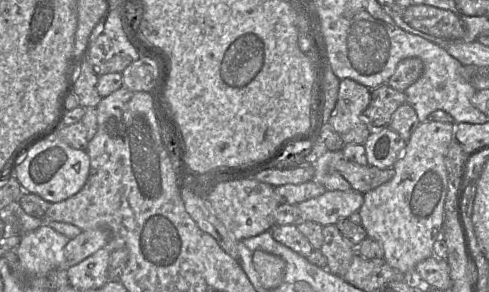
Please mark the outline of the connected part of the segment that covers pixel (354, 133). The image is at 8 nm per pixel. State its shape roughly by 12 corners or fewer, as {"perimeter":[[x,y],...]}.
{"perimeter":[[340,80],[328,125],[344,144],[364,144],[371,90]]}

